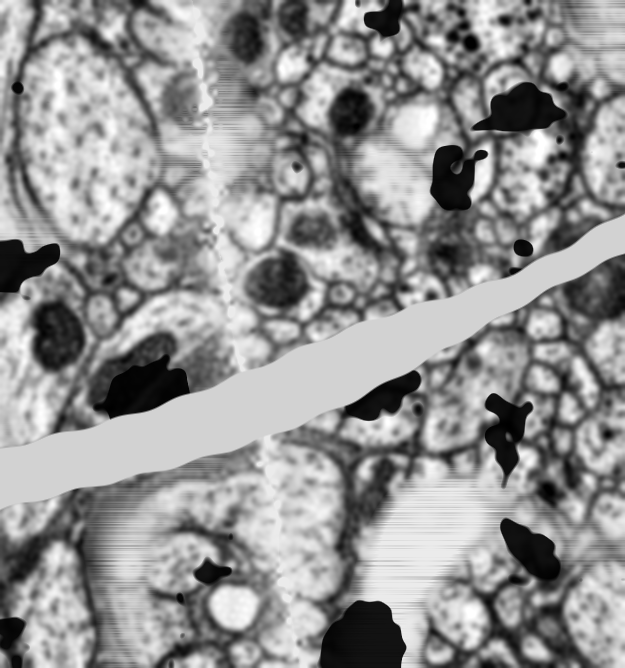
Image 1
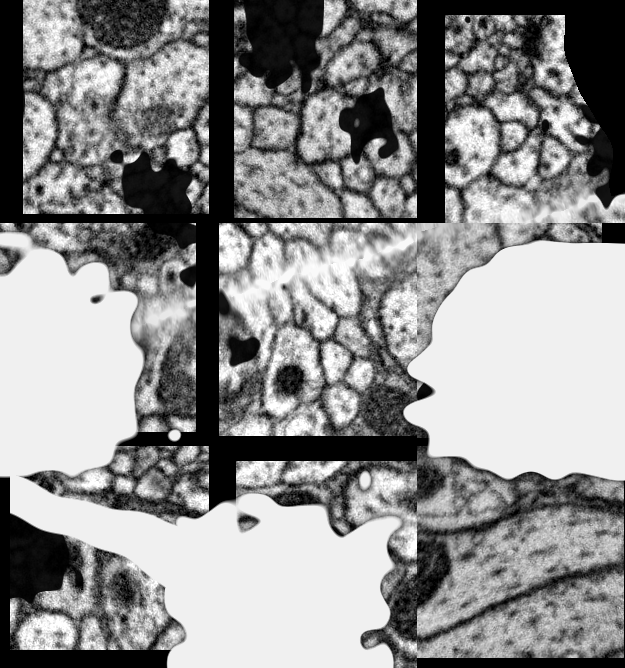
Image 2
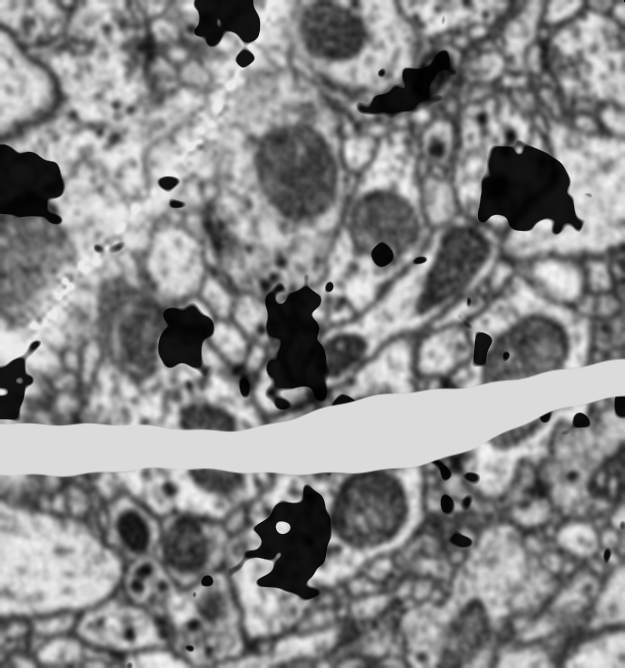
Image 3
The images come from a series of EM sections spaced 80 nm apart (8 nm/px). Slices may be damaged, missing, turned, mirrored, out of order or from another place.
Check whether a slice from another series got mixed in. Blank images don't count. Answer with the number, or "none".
3

